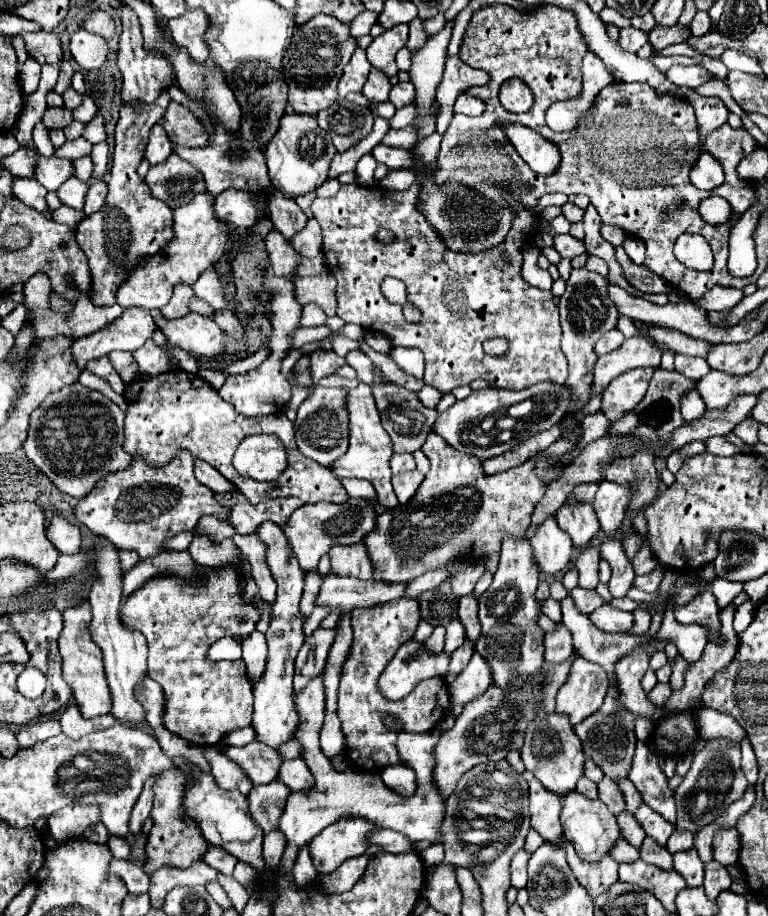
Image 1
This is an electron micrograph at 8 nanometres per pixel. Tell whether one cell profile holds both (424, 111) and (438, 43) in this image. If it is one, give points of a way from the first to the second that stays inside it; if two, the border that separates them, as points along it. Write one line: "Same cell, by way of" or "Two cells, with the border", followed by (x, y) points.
Same cell, by way of (428, 77)

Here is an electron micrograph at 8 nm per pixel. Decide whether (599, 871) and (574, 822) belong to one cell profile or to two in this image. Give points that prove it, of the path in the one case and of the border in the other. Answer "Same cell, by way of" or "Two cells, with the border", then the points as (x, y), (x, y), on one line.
Two cells, with the border (563, 835), (566, 837), (566, 840), (572, 843), (573, 849), (576, 849), (579, 858), (585, 862), (599, 862), (605, 855), (611, 855)

